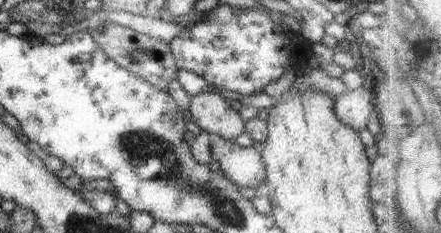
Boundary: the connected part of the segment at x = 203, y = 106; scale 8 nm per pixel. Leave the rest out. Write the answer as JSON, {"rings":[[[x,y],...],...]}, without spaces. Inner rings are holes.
{"rings":[[[204,92],[190,96],[188,119],[201,130],[232,141],[244,132],[245,120],[239,111],[232,109],[226,98],[220,94]]]}

